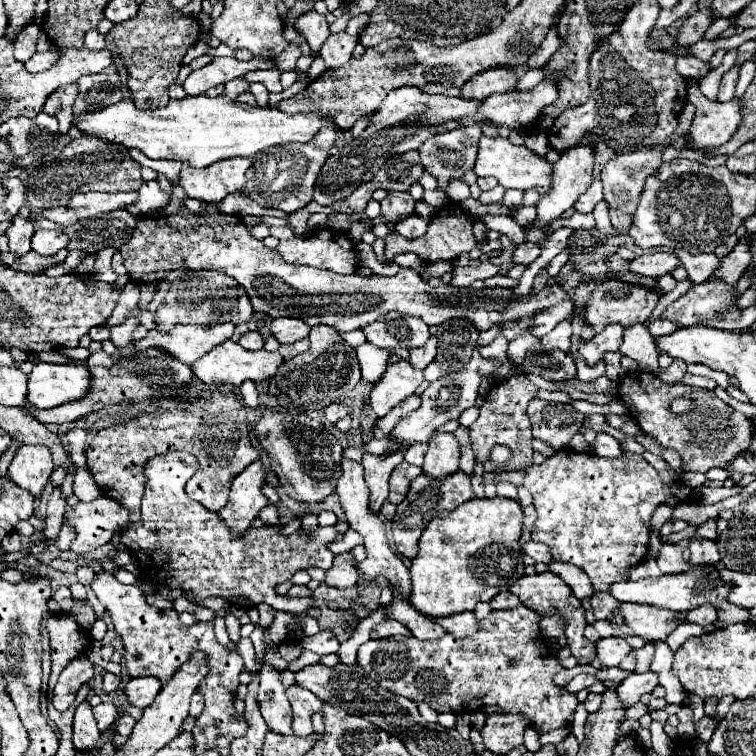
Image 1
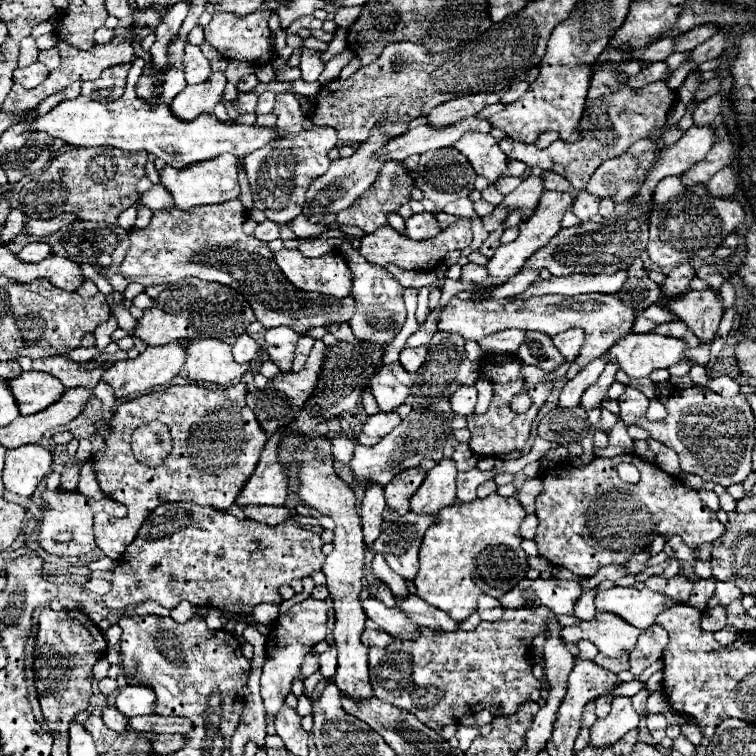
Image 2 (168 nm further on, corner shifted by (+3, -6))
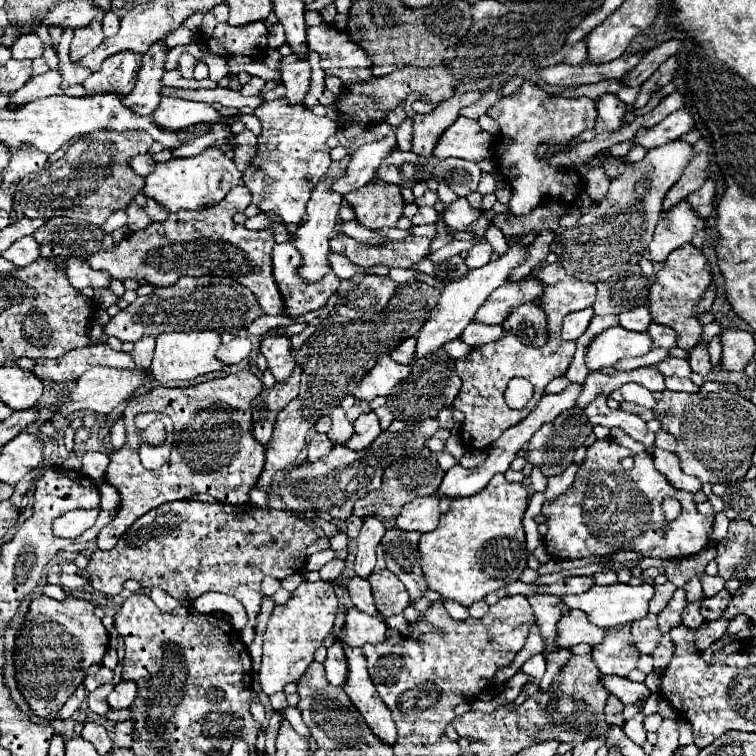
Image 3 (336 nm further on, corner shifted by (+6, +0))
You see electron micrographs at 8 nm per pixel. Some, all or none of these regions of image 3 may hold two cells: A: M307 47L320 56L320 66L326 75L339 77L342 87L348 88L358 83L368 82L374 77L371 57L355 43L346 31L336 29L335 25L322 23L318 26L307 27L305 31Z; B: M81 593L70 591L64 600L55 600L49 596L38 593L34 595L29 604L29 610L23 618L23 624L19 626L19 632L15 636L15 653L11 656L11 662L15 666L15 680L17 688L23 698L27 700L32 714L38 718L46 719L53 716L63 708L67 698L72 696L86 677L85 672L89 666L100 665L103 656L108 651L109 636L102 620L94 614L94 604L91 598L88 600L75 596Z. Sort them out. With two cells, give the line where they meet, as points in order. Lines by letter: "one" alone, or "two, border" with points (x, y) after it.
A: one
B: one

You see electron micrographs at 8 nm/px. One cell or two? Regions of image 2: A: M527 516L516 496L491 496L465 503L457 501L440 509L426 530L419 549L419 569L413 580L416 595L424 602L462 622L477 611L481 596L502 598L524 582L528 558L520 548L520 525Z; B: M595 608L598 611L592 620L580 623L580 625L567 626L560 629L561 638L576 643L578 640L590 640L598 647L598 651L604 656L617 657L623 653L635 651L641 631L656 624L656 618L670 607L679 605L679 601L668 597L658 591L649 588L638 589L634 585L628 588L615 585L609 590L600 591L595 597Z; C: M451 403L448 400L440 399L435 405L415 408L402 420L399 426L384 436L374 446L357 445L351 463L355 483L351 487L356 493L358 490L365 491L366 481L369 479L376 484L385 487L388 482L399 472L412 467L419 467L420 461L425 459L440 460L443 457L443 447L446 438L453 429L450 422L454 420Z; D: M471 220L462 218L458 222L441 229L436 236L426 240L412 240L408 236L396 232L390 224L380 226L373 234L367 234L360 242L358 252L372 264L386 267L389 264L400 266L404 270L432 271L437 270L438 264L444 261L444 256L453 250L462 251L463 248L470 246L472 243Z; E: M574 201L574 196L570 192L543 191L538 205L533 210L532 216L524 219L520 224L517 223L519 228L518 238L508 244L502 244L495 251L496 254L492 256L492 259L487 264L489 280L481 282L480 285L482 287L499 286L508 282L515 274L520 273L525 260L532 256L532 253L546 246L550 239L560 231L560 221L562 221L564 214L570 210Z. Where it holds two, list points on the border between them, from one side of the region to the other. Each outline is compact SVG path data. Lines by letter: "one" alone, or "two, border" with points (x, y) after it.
A: one
B: two, border (598, 612), (611, 611), (616, 613), (640, 631)
C: one
D: one
E: one

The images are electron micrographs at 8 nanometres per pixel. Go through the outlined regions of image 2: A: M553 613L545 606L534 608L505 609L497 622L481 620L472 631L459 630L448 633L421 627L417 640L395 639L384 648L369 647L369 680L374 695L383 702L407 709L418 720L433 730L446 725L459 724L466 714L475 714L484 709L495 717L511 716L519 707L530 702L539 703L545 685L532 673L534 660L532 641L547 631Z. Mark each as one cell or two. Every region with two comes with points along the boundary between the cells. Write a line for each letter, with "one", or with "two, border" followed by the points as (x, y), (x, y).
A: one

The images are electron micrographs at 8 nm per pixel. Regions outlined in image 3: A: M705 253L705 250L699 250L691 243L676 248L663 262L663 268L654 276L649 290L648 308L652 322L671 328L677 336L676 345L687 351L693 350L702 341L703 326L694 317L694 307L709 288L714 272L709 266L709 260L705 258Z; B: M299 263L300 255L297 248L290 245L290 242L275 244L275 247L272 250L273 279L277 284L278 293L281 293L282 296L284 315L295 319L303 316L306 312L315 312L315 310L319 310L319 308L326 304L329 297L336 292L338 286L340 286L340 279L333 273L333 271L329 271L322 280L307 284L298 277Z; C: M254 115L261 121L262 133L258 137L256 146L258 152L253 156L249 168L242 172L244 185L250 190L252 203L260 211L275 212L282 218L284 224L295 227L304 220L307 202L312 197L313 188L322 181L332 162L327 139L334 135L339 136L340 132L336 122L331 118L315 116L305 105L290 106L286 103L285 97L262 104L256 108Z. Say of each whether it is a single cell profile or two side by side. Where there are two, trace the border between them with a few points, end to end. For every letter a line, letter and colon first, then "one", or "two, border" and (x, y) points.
A: one
B: one
C: one

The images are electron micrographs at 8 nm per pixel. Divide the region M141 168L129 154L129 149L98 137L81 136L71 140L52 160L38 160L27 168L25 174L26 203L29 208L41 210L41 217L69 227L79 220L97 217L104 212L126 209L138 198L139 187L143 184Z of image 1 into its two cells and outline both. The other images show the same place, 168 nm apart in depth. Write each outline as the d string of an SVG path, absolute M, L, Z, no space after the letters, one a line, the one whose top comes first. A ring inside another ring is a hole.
M81 136L81 138L71 140L59 154L53 156L52 160L38 160L27 168L24 183L26 187L25 205L31 209L44 210L67 206L72 195L76 193L136 191L144 181L141 178L141 168L142 166L131 158L128 148L98 137Z
M89 192L72 195L70 203L65 207L41 210L41 217L69 227L79 220L97 217L104 212L126 209L138 198L138 192Z

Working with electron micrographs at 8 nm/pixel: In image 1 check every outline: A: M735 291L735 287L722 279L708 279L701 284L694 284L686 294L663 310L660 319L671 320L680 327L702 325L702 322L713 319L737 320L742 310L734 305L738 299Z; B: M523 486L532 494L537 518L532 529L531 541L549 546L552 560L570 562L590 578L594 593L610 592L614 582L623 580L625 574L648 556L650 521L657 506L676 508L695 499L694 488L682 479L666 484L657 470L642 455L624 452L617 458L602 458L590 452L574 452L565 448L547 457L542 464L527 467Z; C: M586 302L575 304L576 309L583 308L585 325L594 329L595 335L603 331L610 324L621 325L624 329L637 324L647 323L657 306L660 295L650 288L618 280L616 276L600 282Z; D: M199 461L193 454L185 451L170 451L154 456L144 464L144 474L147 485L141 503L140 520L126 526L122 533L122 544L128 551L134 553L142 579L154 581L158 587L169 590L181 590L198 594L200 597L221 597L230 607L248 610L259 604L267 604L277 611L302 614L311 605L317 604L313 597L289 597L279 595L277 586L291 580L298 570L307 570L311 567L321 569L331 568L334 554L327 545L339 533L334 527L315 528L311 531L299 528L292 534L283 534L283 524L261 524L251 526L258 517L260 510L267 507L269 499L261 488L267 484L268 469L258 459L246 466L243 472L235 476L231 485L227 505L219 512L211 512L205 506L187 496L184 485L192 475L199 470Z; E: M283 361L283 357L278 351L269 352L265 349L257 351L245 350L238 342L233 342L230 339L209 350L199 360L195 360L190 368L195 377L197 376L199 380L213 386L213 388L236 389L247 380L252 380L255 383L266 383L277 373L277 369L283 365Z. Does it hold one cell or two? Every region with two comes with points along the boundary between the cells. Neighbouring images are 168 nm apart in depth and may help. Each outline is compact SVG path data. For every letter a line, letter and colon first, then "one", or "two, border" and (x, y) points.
A: one
B: one
C: one
D: two, border (216, 512), (227, 528), (235, 534), (243, 533), (251, 527)
E: one

